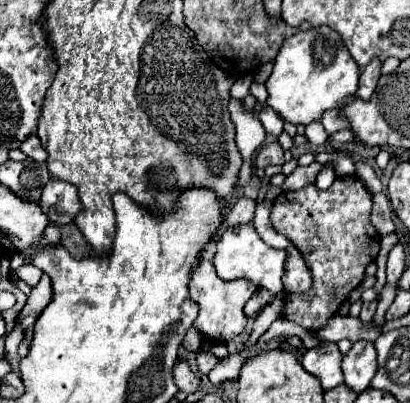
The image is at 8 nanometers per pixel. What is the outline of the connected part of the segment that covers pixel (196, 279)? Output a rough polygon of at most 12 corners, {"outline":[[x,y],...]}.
{"outline":[[209,259],[189,281],[199,305],[195,327],[227,343],[247,323],[257,291],[247,279],[223,281]]}

